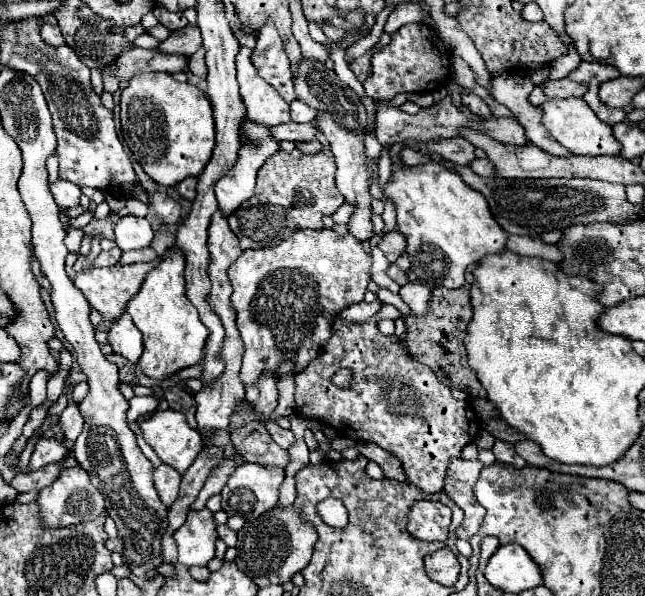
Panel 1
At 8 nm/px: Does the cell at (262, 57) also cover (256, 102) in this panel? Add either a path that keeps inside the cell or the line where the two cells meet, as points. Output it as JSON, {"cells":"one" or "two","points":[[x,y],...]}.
{"cells":"two","points":[[252,51],[251,62],[256,68],[257,74],[263,80],[266,80],[267,84],[270,84],[277,90],[278,95],[285,102],[289,103]]}

